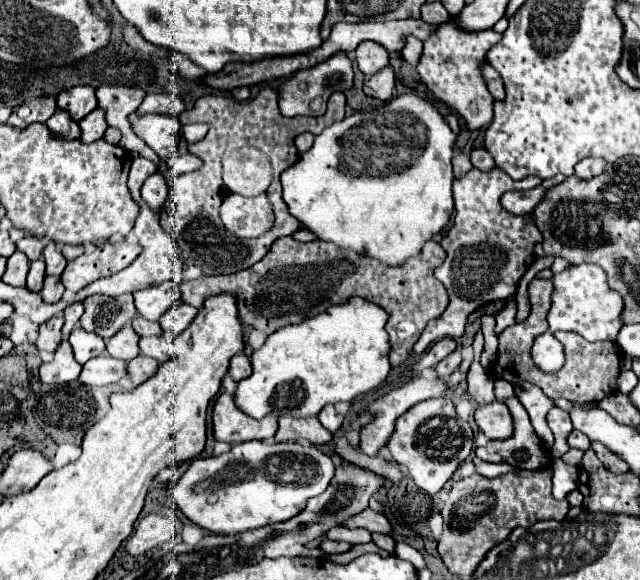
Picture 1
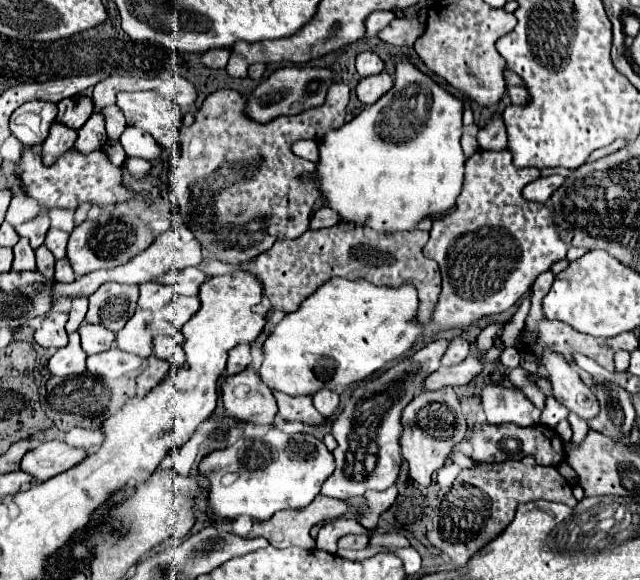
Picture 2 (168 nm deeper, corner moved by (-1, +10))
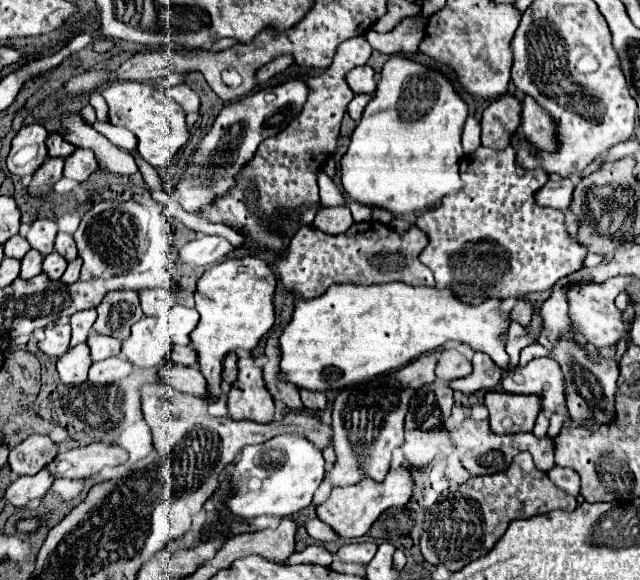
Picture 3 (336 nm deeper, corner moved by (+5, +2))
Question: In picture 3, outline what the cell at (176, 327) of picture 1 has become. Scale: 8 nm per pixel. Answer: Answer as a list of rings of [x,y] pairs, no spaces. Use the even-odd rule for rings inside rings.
[[[175,304],[169,310],[167,322],[165,322],[169,340],[173,344],[179,344],[179,346],[189,344],[189,334],[197,326],[197,322],[199,322],[199,314],[197,314],[195,308],[185,308],[185,306]]]

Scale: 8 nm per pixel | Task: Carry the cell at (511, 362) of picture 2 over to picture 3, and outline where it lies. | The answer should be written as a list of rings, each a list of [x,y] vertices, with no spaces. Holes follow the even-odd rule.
[[[401,282],[375,284],[375,286],[355,286],[355,284],[335,284],[325,294],[313,300],[295,302],[295,312],[291,322],[283,328],[279,336],[281,360],[279,360],[279,378],[311,392],[325,390],[343,390],[351,384],[373,380],[375,376],[401,368],[411,360],[419,358],[425,352],[431,352],[443,346],[449,340],[467,342],[473,350],[485,352],[491,360],[509,370],[509,354],[505,352],[499,334],[509,330],[509,314],[499,312],[499,300],[487,300],[479,306],[467,306],[459,302],[453,292],[437,288],[407,286]]]

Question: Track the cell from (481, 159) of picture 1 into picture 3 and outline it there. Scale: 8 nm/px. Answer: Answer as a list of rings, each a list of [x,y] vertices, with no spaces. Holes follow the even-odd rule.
[[[511,94],[501,96],[485,108],[481,118],[481,146],[505,150],[509,146],[509,132],[517,130],[521,104]]]

